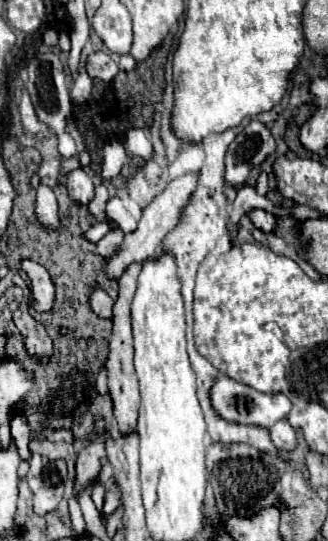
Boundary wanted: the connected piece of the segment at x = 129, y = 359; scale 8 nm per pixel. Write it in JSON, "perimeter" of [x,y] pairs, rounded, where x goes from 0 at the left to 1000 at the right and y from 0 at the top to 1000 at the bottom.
{"perimeter":[[[393,490],[387,501],[363,516],[363,549],[345,567],[345,619],[338,619],[338,649],[320,671],[326,682],[326,715],[332,730],[345,738],[345,767],[363,786],[363,800],[393,804],[418,793],[418,763],[424,763],[424,712],[418,712],[418,693],[405,682],[405,619],[399,619],[399,579],[393,564],[412,545],[412,527],[418,527],[418,508],[430,501],[430,490]]]}

